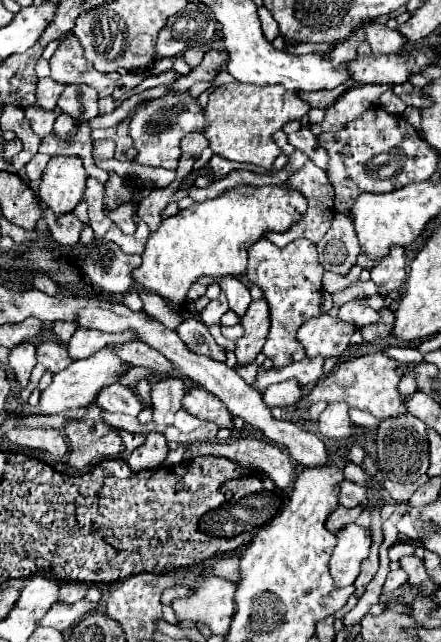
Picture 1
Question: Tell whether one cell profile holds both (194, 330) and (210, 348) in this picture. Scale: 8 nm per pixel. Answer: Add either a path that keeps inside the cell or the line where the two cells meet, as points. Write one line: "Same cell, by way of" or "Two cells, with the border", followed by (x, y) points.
Same cell, by way of (211, 344)

